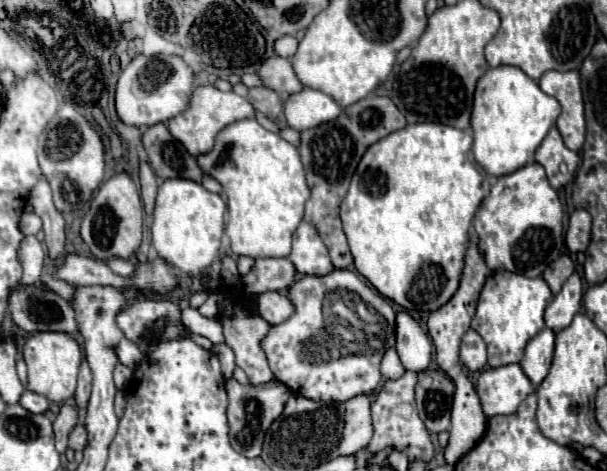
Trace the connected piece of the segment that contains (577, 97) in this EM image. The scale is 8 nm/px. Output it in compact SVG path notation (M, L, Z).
M550 70L540 78L540 88L560 102L562 114L558 116L556 126L564 138L564 144L570 150L580 152L586 136L580 74L576 70L570 72Z

